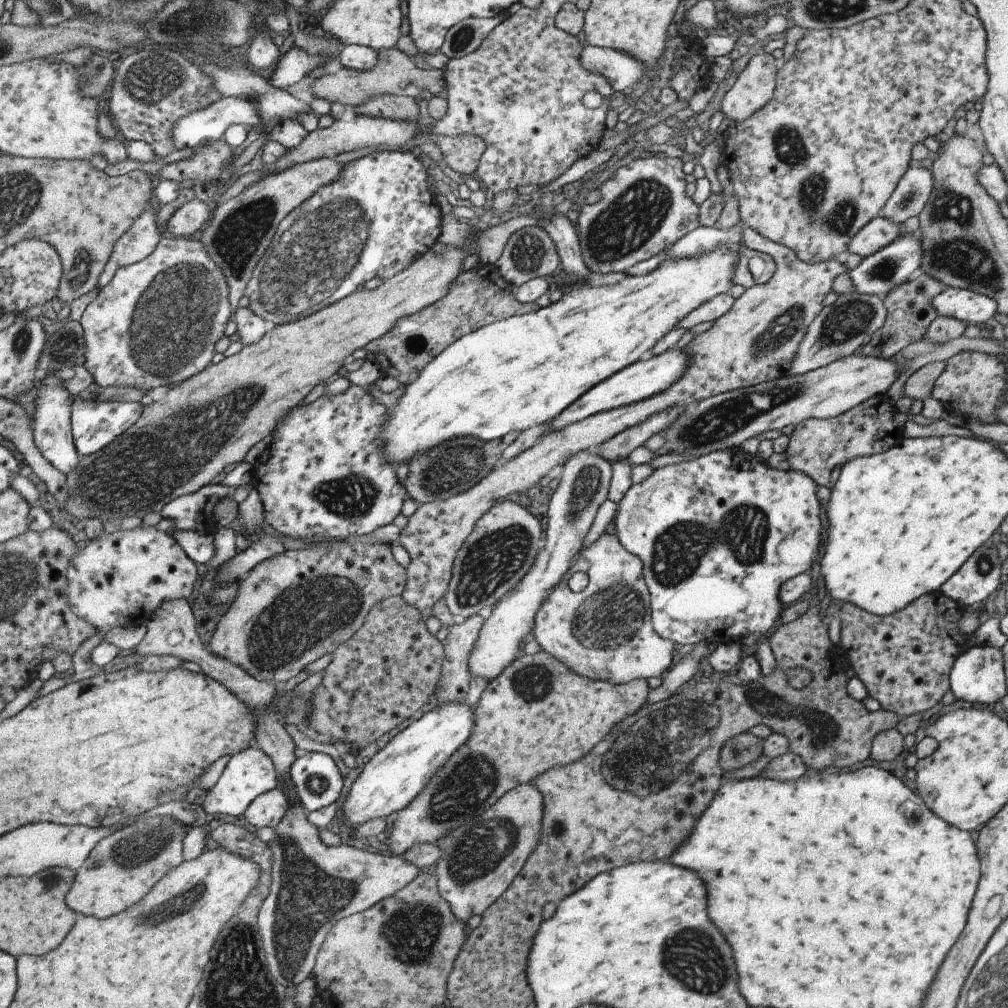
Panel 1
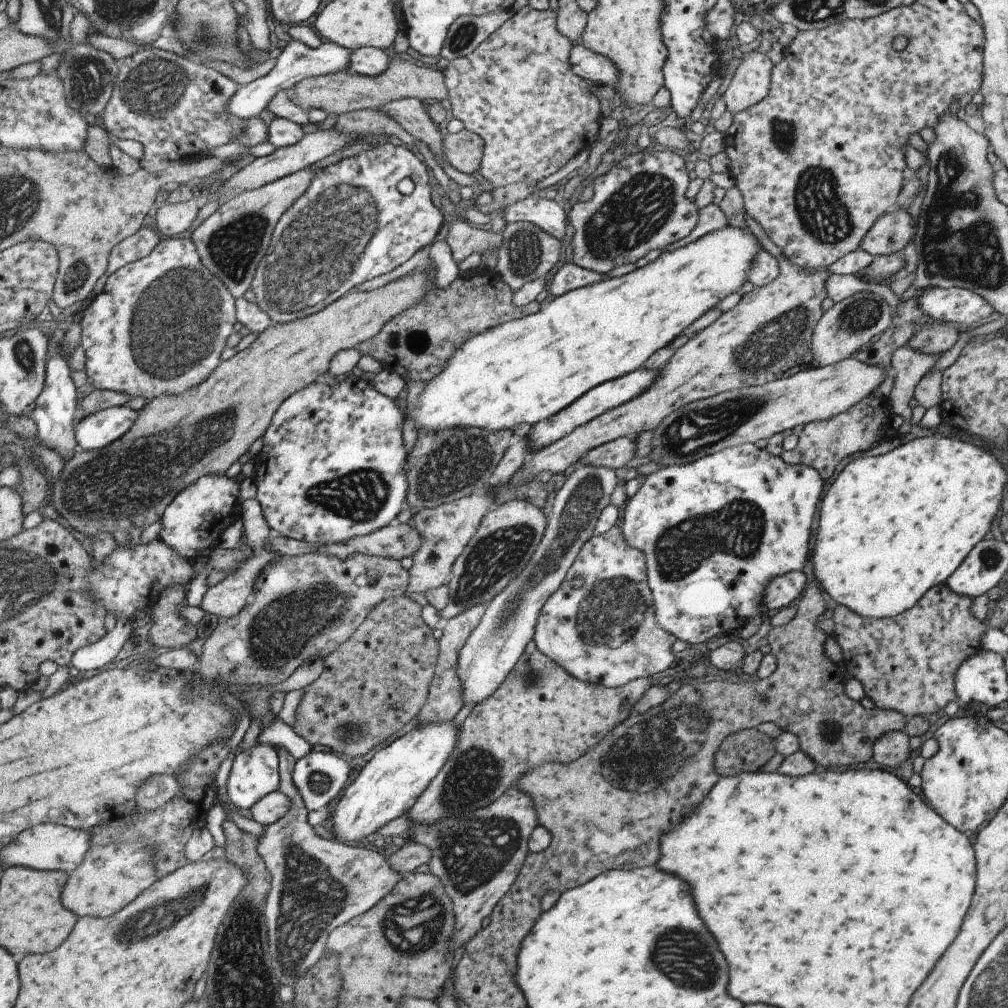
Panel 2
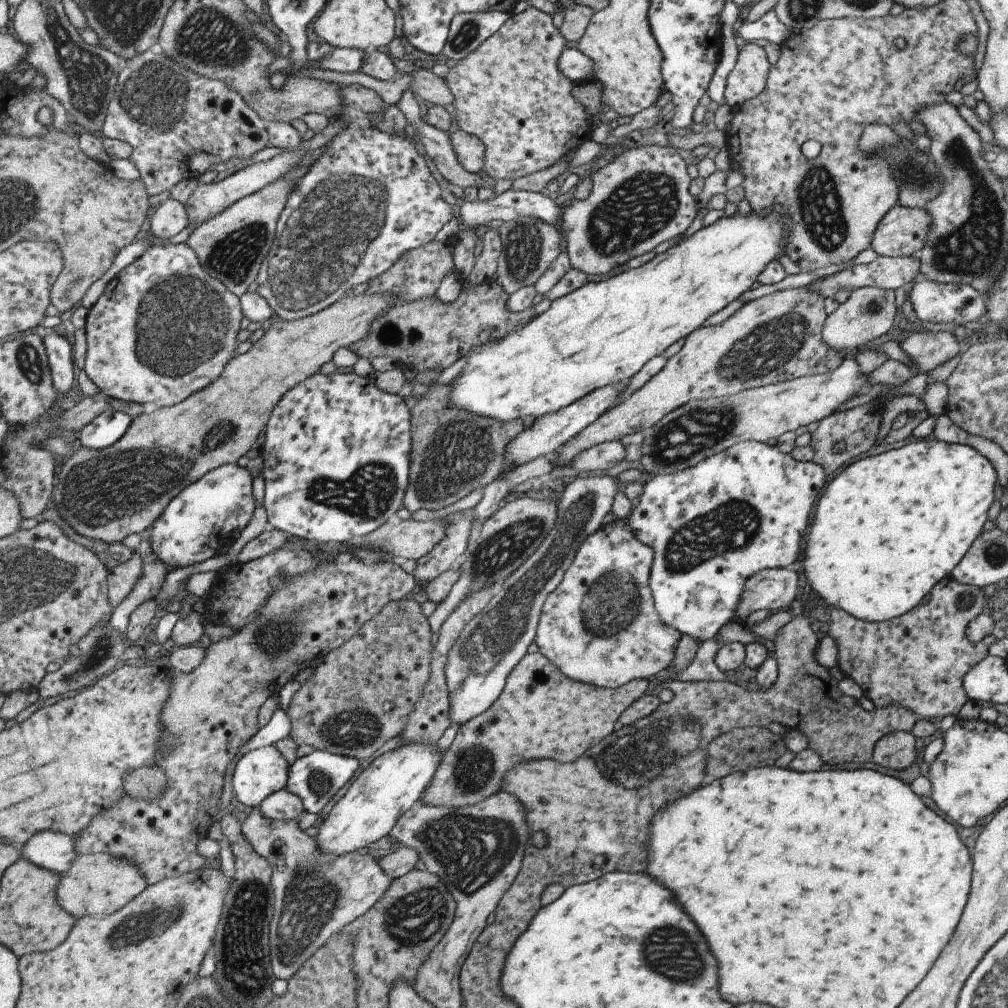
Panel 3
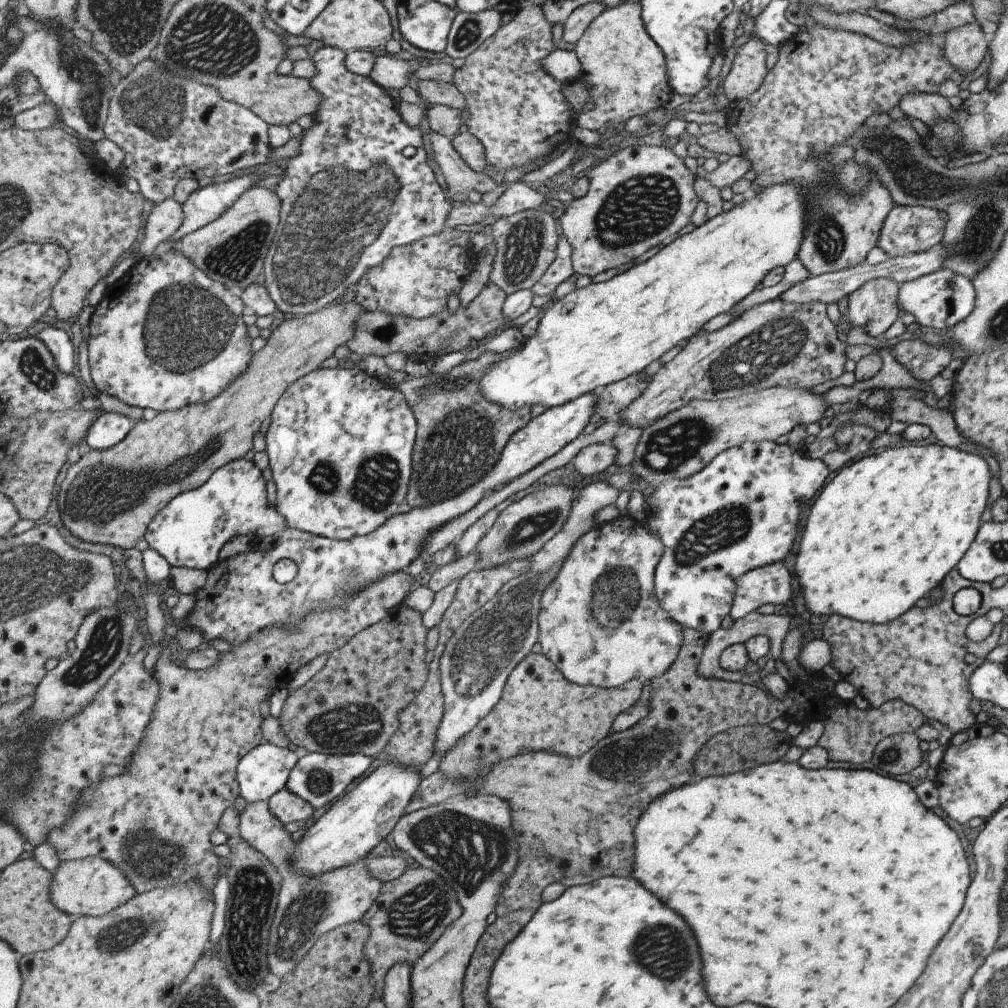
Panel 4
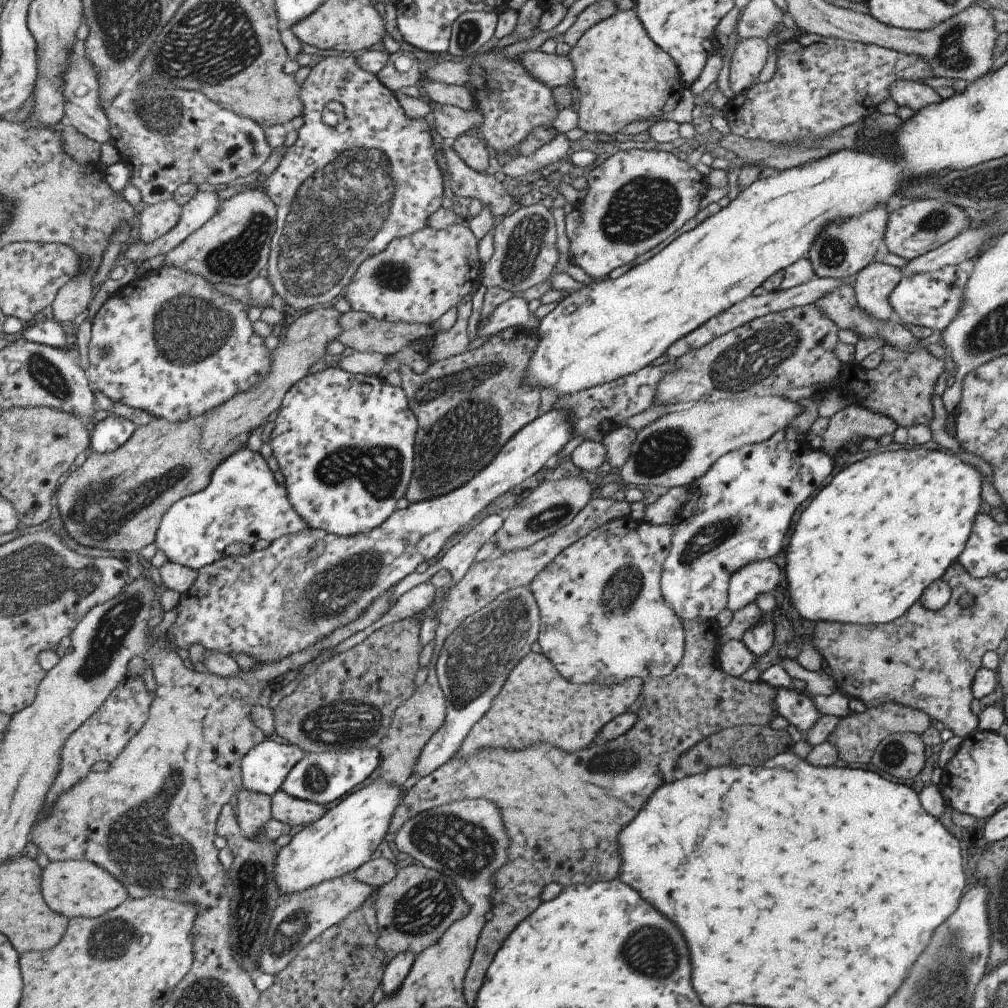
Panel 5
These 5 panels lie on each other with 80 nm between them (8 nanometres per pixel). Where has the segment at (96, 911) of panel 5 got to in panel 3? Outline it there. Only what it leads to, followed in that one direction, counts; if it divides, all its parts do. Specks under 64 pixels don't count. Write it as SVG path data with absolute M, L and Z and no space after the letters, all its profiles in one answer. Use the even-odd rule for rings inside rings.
M91 853L79 855L72 867L63 873L58 886L59 904L73 916L111 916L139 896L148 886L145 875L129 859Z

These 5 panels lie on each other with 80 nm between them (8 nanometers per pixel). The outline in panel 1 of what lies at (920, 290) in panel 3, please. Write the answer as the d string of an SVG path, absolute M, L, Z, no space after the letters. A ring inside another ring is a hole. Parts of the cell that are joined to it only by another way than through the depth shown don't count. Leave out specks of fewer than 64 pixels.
M945 287L933 298L933 310L937 316L985 327L985 322L997 311L997 304L987 296L965 288Z

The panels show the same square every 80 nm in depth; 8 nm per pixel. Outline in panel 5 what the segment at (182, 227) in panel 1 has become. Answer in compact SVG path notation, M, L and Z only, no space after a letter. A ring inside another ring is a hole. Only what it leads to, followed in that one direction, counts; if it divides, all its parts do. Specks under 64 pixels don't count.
M175 199L146 206L137 216L137 229L146 243L165 236L182 219L184 207Z

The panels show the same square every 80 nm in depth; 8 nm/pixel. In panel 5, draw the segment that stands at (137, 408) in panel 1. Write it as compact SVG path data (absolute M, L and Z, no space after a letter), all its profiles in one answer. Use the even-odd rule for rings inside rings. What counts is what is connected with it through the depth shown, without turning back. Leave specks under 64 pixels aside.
M105 414L99 418L92 429L91 450L97 453L112 453L130 442L137 424L114 414Z

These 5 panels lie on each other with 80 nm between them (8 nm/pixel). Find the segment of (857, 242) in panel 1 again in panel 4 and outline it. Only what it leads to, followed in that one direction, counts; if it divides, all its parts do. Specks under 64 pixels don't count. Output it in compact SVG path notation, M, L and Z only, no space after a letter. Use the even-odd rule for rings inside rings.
M894 204L880 228L876 246L890 258L927 251L942 242L946 214L943 208Z

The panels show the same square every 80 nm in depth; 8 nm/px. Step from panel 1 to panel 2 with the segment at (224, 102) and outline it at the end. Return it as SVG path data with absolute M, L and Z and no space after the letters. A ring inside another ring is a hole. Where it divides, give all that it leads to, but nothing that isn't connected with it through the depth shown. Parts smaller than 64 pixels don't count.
M292 38L278 56L278 61L270 73L249 84L241 85L239 92L231 98L231 103L227 104L227 112L233 116L239 116L243 120L257 118L257 116L266 117L267 106L279 90L295 88L305 78L334 74L343 70L348 71L347 62L349 62L349 50L337 44L327 43L320 48L310 48L301 40Z

